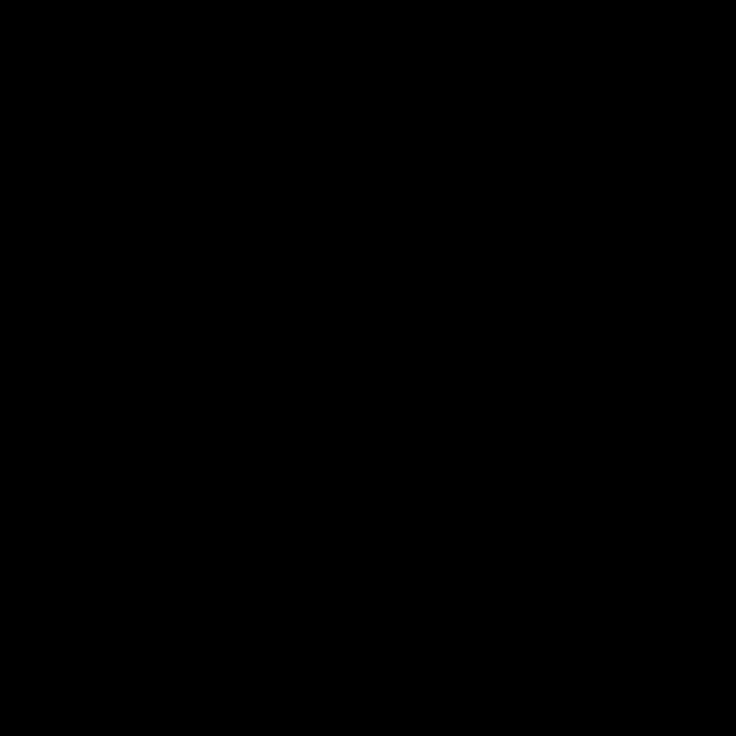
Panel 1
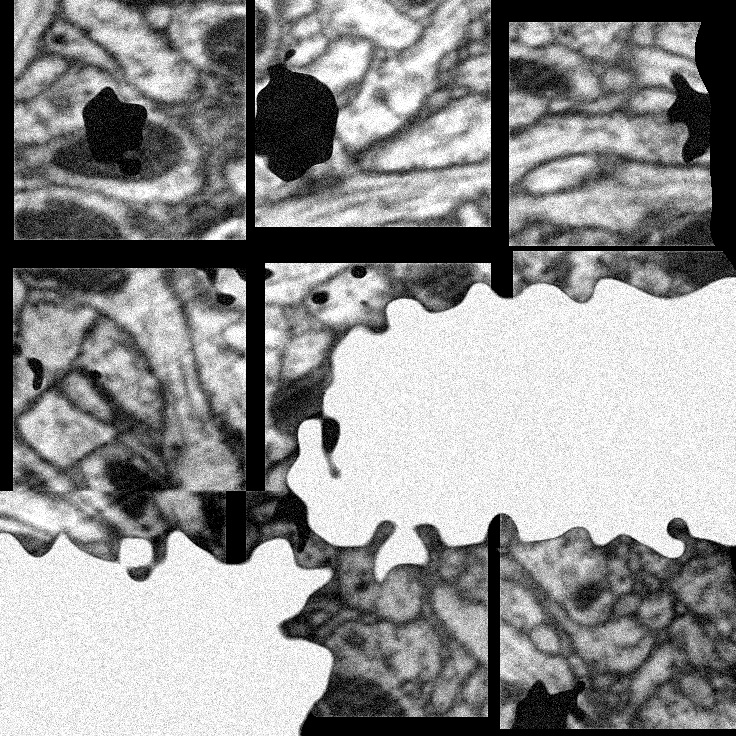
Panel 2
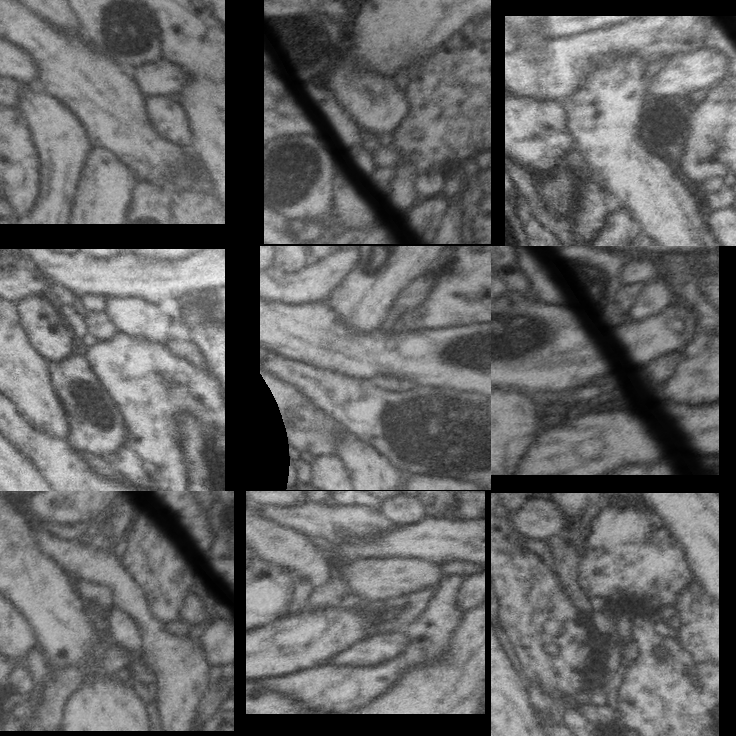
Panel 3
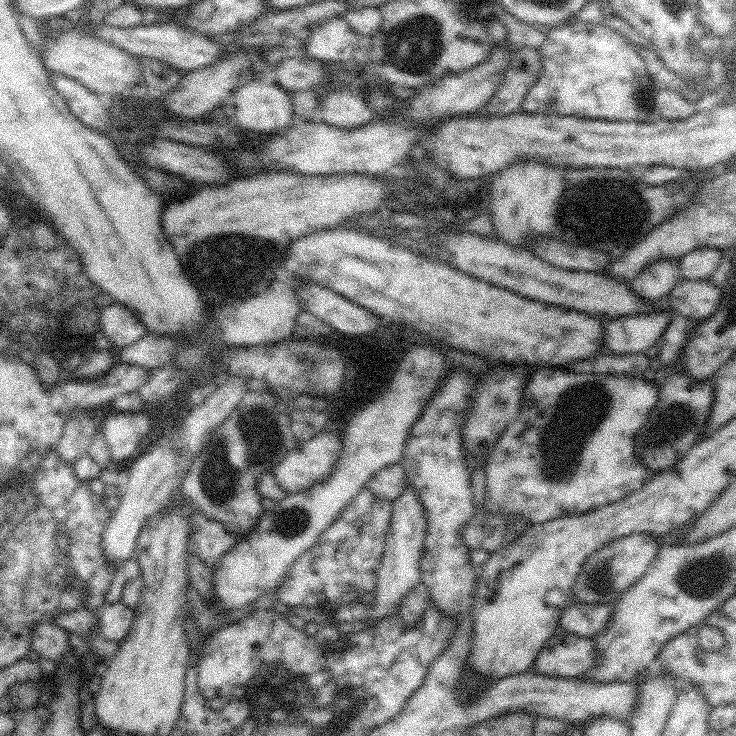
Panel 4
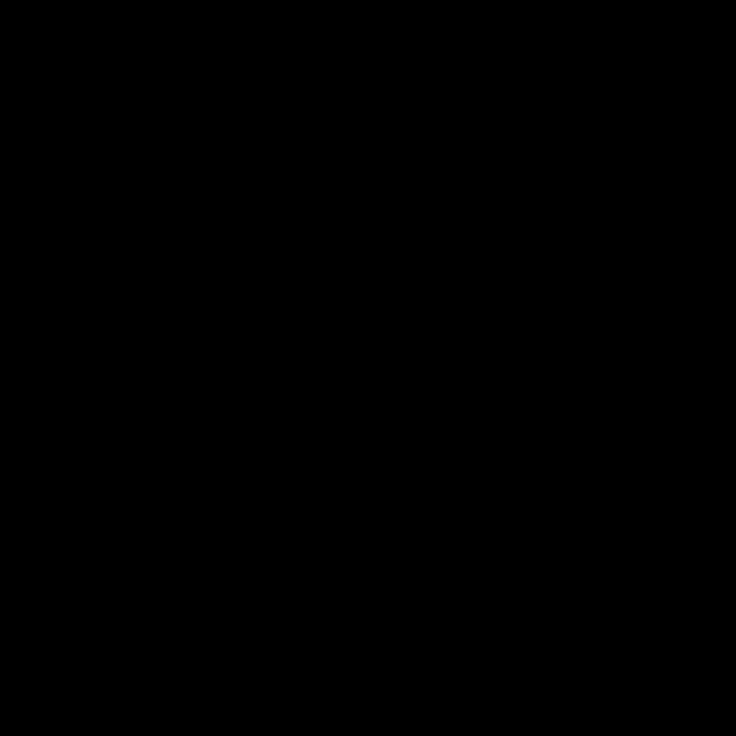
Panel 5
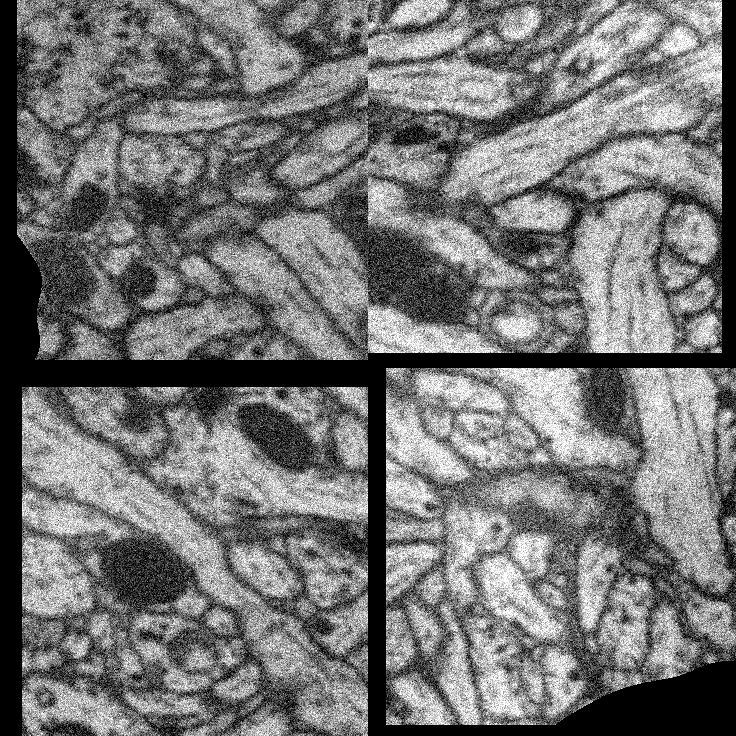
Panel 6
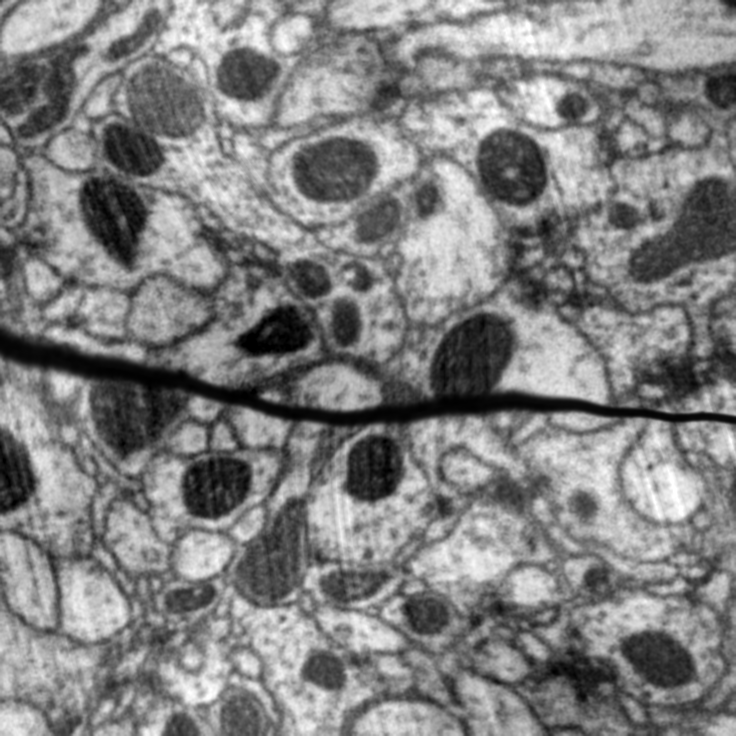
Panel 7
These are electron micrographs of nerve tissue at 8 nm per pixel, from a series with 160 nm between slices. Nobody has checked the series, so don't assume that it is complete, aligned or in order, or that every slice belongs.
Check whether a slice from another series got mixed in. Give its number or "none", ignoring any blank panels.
7

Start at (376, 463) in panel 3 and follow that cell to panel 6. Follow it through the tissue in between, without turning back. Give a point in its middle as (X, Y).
(197, 271)

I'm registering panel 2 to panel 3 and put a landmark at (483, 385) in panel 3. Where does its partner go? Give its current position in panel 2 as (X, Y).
(97, 182)

